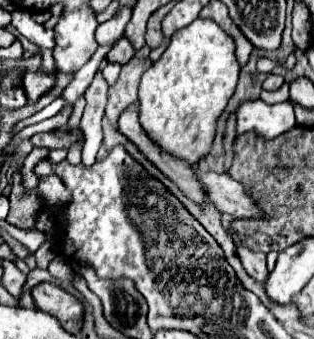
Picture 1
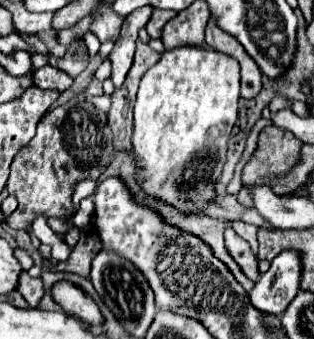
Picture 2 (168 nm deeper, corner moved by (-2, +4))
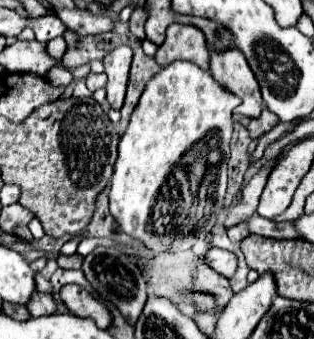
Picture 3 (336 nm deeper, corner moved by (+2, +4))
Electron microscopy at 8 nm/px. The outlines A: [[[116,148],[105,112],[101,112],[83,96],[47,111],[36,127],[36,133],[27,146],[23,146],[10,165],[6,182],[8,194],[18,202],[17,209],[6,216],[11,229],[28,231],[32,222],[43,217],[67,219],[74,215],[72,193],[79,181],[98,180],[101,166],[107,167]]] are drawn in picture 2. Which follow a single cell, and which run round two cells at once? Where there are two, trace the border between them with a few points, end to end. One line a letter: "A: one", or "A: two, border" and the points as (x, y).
A: one

